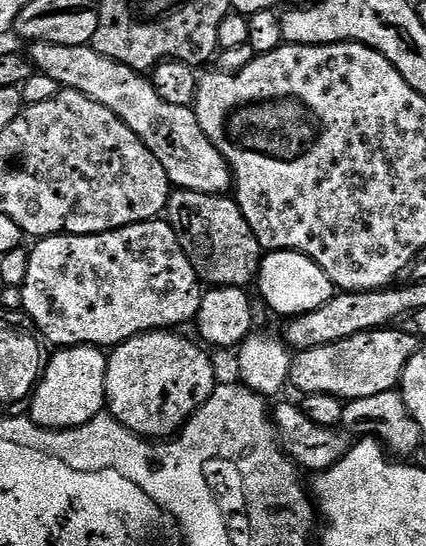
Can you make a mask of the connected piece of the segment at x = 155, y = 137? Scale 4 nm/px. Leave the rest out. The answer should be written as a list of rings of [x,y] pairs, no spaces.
[[[34,42],[28,47],[27,57],[33,64],[34,71],[49,76],[58,82],[61,88],[74,90],[99,104],[103,108],[111,108],[139,140],[143,140],[145,147],[153,153],[155,160],[163,164],[163,172],[167,172],[170,183],[178,190],[194,190],[204,194],[225,194],[233,185],[233,175],[226,164],[225,158],[217,151],[215,144],[207,140],[203,128],[199,128],[197,113],[188,106],[167,104],[159,92],[155,92],[152,81],[144,73],[127,68],[107,56],[93,50],[92,45],[87,46],[56,46],[46,42]]]

